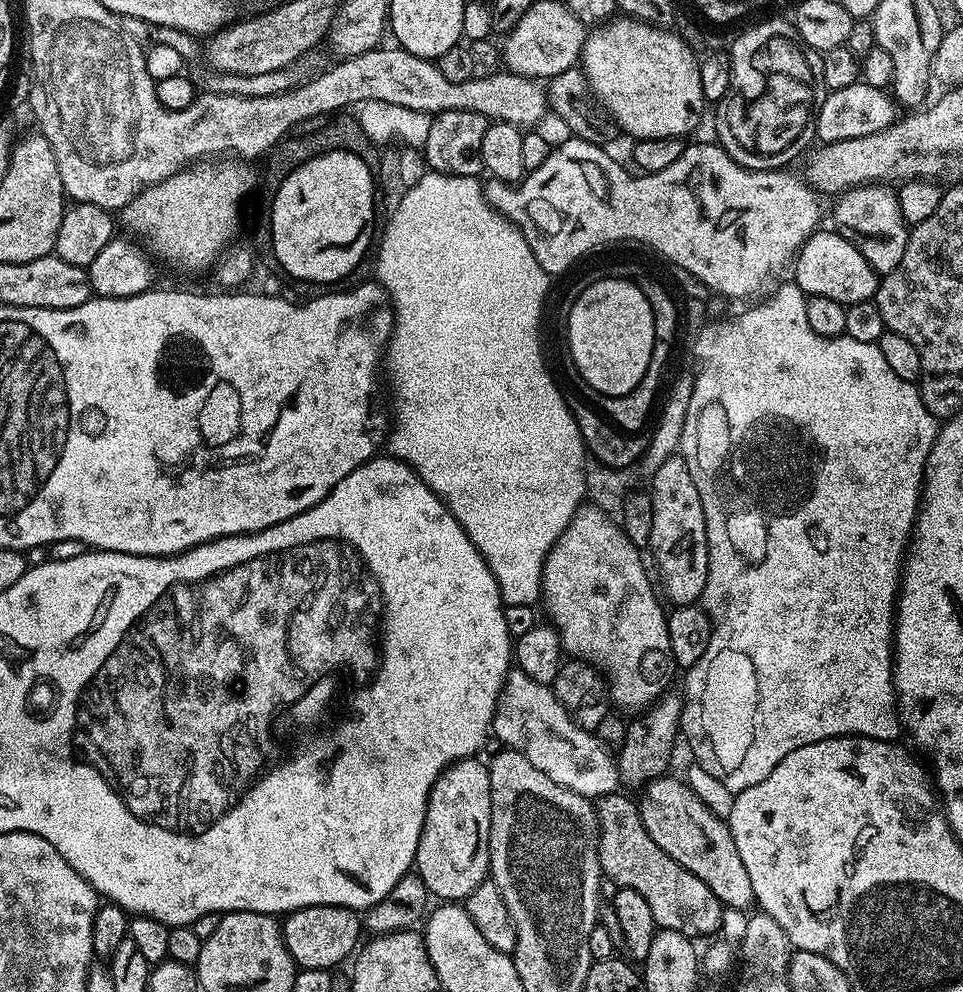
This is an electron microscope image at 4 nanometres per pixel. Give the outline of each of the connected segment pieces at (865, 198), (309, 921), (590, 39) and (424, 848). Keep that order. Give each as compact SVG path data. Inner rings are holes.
M871 182L858 184L848 188L835 197L836 205L832 208L832 220L840 235L845 236L855 248L860 251L862 258L870 262L870 266L878 274L894 271L898 262L902 262L902 254L906 250L906 242L910 231L904 223L900 203L887 183Z
M319 904L309 908L298 908L294 912L287 913L282 927L284 941L293 960L300 968L335 969L335 964L342 963L348 955L349 959L361 943L361 917L353 909L343 908L337 904Z
M631 18L609 19L607 22L601 23L599 26L593 27L587 33L584 49L582 51L582 71L584 79L588 83L588 90L592 93L595 103L614 121L615 127L620 128L624 132L629 132L632 138L636 140L649 140L650 138L670 138L678 136L687 137L687 132L692 132L700 124L700 115L704 112L706 101L702 94L702 78L700 77L700 60L695 52L690 50L690 46L686 46L686 42L681 40L675 31L669 30L664 26L653 26L644 23L643 20L633 20Z
M469 758L467 760L457 760L454 764L449 764L447 768L441 772L440 776L434 782L434 786L428 795L428 805L426 806L426 814L424 815L424 825L422 826L422 834L418 838L418 850L416 851L415 871L422 878L422 882L426 886L426 890L433 897L437 896L440 902L464 902L467 901L468 895L471 894L481 882L489 879L488 871L488 843L490 842L490 774L488 773L488 764L480 761L480 758Z

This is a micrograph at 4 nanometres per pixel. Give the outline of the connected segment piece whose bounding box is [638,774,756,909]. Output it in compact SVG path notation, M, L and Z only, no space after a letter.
M665 774L653 780L643 789L641 796L644 797L639 797L638 807L642 822L650 838L654 838L654 842L658 842L658 846L662 846L662 850L666 850L670 858L674 858L674 862L678 862L683 868L690 870L690 874L697 876L720 899L725 909L753 907L756 895L750 886L750 874L746 874L746 866L738 854L738 846L734 846L734 838L721 817L719 820L686 785L679 784L672 774Z

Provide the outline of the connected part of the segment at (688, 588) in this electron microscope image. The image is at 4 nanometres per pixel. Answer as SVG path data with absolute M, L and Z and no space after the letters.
M679 454L667 456L651 475L654 526L650 530L647 547L652 548L656 568L660 571L659 587L662 592L664 587L673 605L696 604L704 595L708 573L708 543L698 486L694 486L694 478L690 478L690 470Z

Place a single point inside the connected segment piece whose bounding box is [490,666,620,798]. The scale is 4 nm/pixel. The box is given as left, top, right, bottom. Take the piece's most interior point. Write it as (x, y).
(530, 720)

